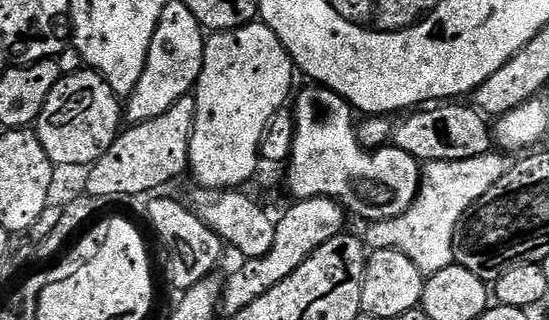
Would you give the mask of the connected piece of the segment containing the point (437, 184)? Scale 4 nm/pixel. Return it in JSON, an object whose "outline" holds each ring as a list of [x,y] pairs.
{"outline":[[[491,151],[472,159],[425,162],[422,187],[414,205],[399,217],[387,221],[371,221],[365,227],[364,240],[371,250],[395,249],[420,267],[423,275],[439,273],[455,264],[454,235],[467,213],[482,200],[512,164],[505,152]]]}

